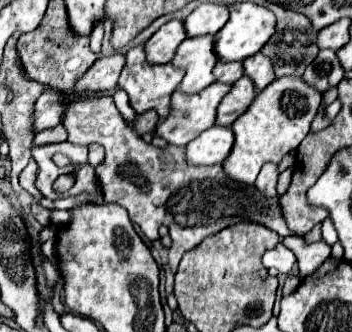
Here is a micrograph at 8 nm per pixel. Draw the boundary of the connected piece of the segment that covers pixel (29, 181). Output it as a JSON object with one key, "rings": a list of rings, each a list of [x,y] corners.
{"rings":[[[32,159],[27,167],[21,172],[19,177],[19,182],[21,186],[27,190],[30,194],[33,195],[36,202],[42,200],[43,196],[41,196],[41,193],[37,188],[35,188],[35,180],[37,177],[37,170],[38,165],[35,162],[34,159]]]}

